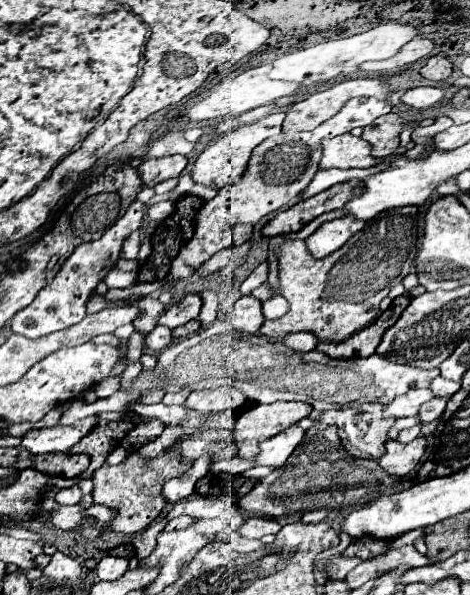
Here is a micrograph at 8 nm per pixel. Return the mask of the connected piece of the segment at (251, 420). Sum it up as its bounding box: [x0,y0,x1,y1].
[235,402,311,458]

